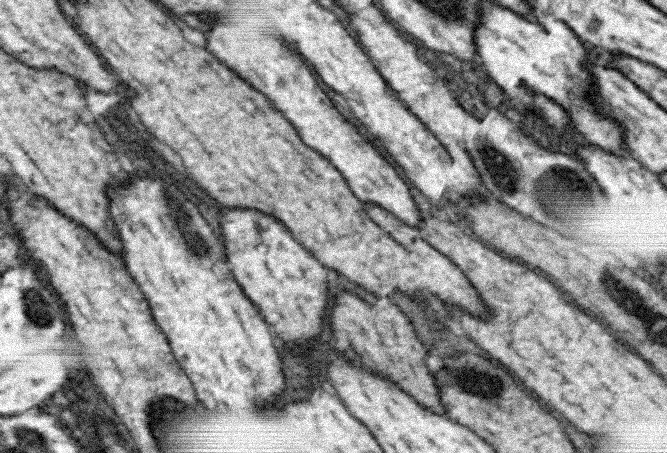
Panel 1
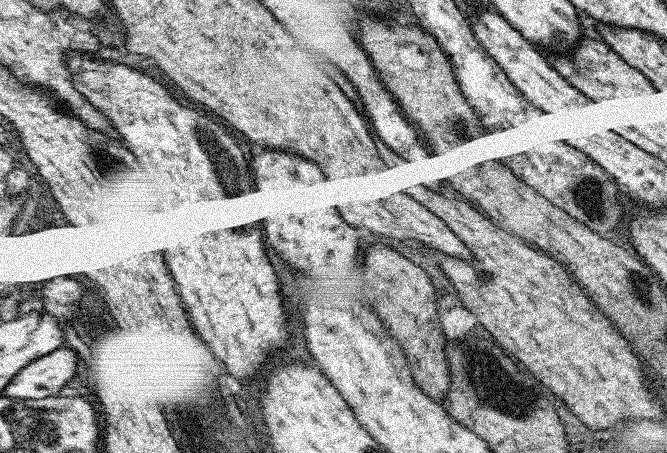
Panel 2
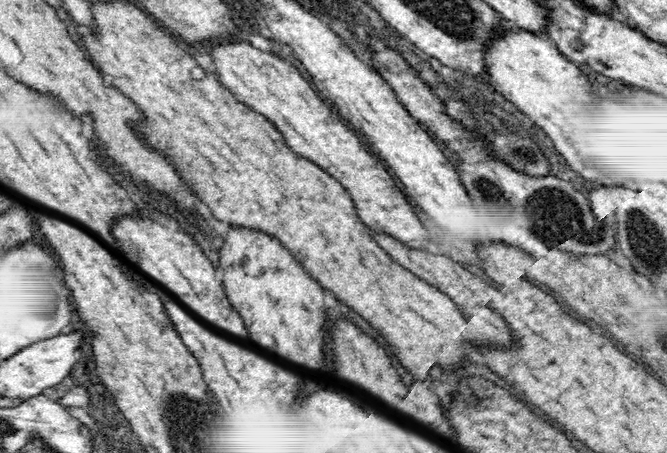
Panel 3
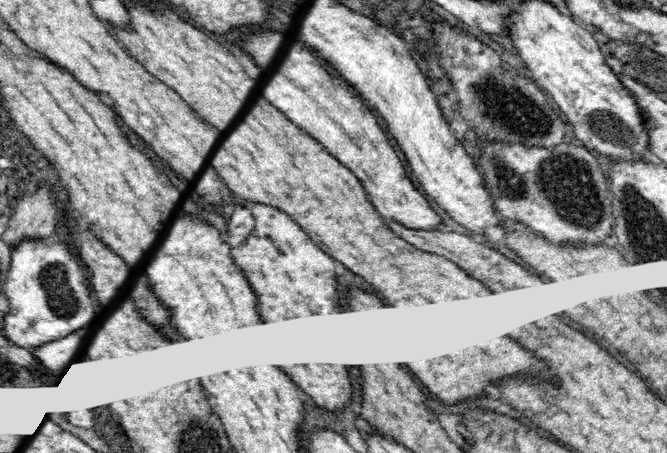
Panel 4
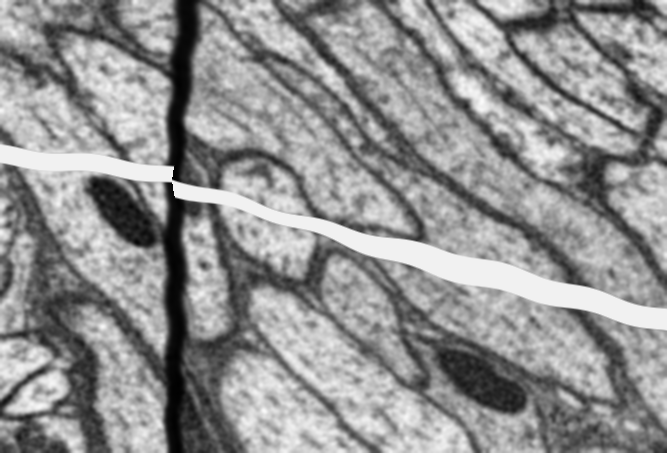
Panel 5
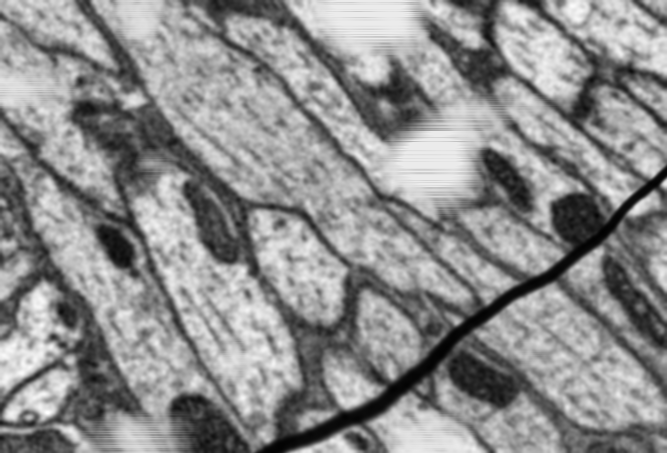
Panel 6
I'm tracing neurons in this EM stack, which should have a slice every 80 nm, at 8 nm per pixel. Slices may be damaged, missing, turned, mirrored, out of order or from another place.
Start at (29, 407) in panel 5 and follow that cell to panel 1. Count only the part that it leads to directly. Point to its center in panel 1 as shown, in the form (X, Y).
(22, 388)

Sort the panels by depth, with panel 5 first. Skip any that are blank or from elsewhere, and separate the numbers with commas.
5, 2, 6, 1, 3, 4

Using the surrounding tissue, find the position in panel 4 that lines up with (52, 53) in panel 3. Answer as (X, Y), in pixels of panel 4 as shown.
(70, 23)

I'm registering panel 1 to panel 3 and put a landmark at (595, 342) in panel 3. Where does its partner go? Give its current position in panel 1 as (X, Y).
(594, 336)

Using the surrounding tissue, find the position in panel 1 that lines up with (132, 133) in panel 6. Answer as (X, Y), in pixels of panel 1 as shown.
(101, 132)

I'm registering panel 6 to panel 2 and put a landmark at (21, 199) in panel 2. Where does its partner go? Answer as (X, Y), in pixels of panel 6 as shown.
(12, 269)

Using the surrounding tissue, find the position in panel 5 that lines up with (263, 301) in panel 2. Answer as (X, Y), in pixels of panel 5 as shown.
(233, 307)

